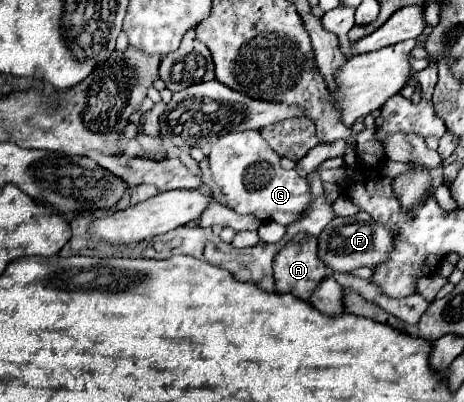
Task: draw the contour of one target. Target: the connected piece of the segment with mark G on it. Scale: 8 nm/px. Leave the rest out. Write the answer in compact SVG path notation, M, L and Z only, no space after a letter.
M242 131L242 133L228 133L216 139L212 151L208 155L210 171L214 183L220 187L224 195L224 205L234 209L240 215L258 215L262 221L276 221L280 225L290 225L296 221L310 205L310 191L306 179L302 179L296 171L284 171L280 167L281 157L262 139L260 131Z

